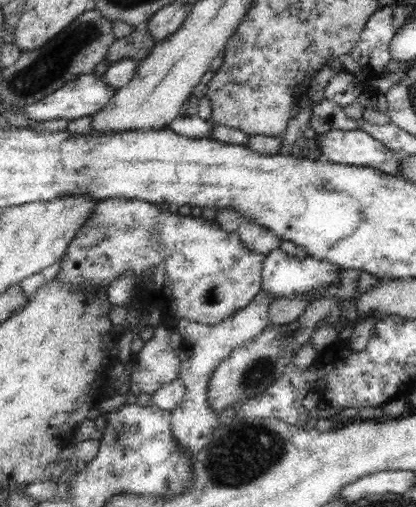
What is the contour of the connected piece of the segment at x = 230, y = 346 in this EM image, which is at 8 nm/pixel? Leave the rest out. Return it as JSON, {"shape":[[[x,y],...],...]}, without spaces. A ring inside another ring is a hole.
{"shape":[[[261,289],[246,307],[235,311],[231,317],[224,319],[221,323],[203,325],[190,319],[178,321],[177,332],[183,337],[181,349],[187,352],[188,359],[181,362],[179,377],[184,382],[185,394],[182,401],[178,403],[178,407],[174,407],[171,411],[171,428],[174,441],[185,453],[195,456],[210,441],[214,430],[219,426],[218,416],[208,406],[208,396],[206,396],[214,369],[234,349],[244,345],[246,341],[252,341],[267,326],[271,325],[268,309],[270,309],[270,303],[276,298],[270,292]]]}

